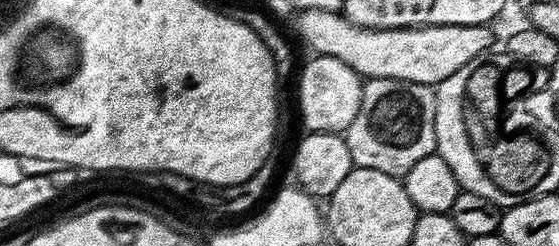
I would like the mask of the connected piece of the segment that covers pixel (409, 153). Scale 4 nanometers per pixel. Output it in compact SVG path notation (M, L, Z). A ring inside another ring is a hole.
M390 78L368 79L363 85L359 112L343 134L354 167L371 168L401 178L418 160L423 160L423 156L434 153L436 103L432 86Z

